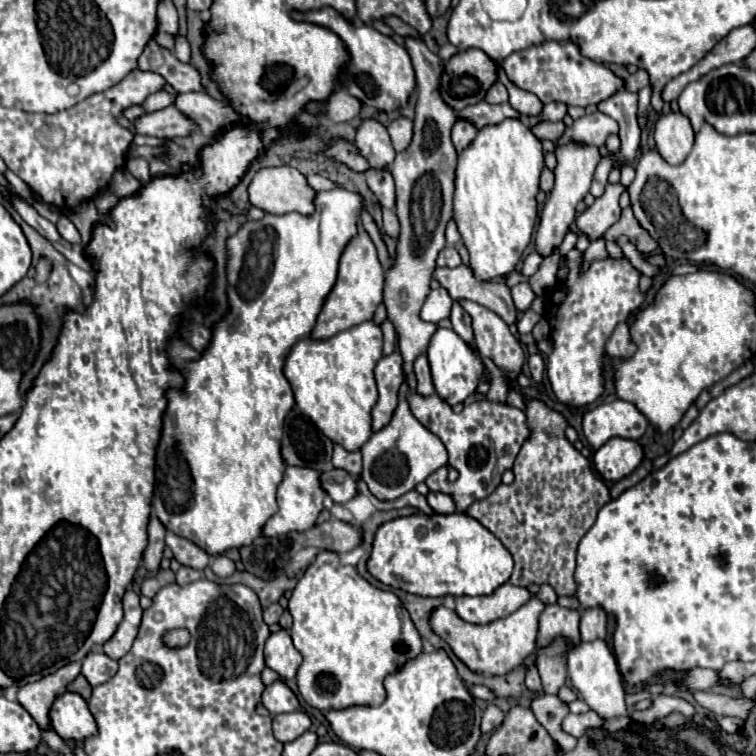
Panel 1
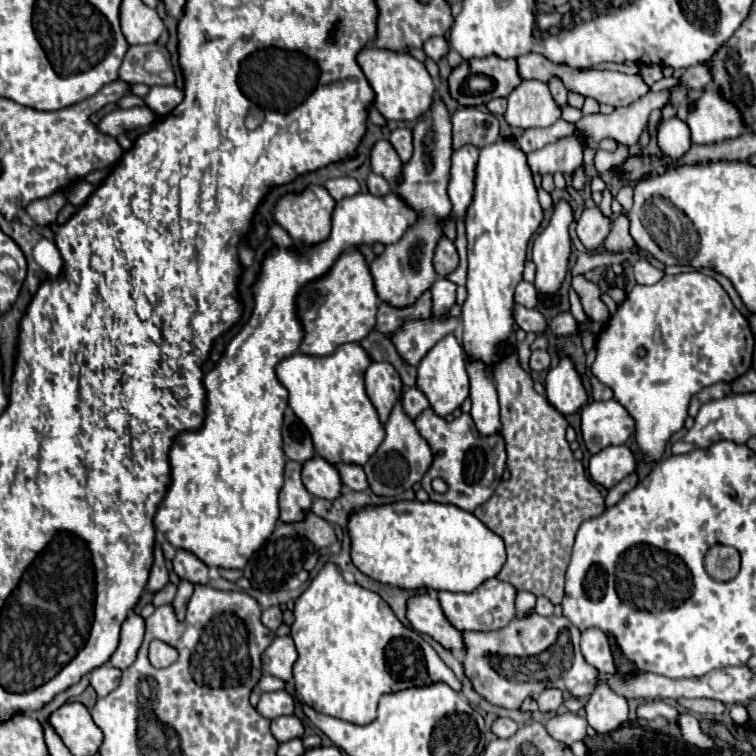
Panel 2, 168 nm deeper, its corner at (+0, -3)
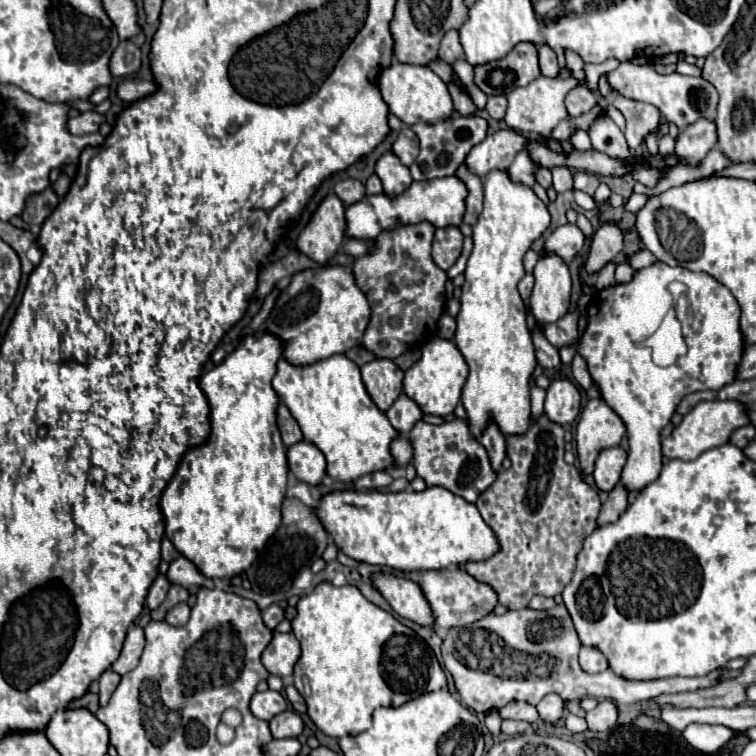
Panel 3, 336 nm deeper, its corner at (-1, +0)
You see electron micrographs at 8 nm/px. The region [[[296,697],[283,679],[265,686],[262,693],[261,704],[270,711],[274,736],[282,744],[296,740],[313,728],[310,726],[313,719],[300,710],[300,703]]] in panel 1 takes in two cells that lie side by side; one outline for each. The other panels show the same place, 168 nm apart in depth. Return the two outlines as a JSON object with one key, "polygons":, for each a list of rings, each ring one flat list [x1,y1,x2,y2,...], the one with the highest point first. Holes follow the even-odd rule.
{"polygons":[[[278,679,269,686,265,686,261,704,270,711,271,716,295,712,300,710,300,703,296,697,285,681]],[[302,710,275,714,272,717,273,722,271,726,274,736,282,744,296,740,304,732,312,730,313,728,313,726,310,726,310,721,313,723,313,719]]]}

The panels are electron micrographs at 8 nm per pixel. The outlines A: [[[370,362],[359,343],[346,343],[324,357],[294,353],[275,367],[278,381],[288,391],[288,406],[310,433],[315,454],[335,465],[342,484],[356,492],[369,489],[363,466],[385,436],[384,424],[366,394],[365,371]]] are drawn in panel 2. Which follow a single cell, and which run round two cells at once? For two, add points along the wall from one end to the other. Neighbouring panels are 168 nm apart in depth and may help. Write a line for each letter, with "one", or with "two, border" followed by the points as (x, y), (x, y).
A: two, border (335, 465), (337, 463), (354, 463), (362, 466)

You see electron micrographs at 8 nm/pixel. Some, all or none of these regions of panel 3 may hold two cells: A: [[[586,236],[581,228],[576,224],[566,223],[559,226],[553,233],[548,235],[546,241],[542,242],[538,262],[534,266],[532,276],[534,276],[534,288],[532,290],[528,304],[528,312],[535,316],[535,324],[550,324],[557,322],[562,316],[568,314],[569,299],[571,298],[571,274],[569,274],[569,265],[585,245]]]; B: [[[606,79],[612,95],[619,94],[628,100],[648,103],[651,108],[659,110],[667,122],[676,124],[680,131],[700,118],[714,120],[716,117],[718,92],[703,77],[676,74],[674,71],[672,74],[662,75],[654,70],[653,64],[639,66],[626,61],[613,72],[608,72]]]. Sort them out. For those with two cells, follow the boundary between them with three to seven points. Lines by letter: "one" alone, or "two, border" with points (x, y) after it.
A: two, border (541, 252), (554, 252), (560, 255), (567, 265)
B: one

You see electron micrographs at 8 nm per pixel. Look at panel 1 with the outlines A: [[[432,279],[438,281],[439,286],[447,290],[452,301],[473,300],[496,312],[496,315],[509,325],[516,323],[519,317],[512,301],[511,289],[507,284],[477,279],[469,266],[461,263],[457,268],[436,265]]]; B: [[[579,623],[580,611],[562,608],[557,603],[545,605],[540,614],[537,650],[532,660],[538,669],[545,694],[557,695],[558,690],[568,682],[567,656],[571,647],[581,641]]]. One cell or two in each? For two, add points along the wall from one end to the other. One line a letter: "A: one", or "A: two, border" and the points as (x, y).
A: one
B: two, border (572, 645), (565, 636), (558, 635), (550, 643), (537, 647)

